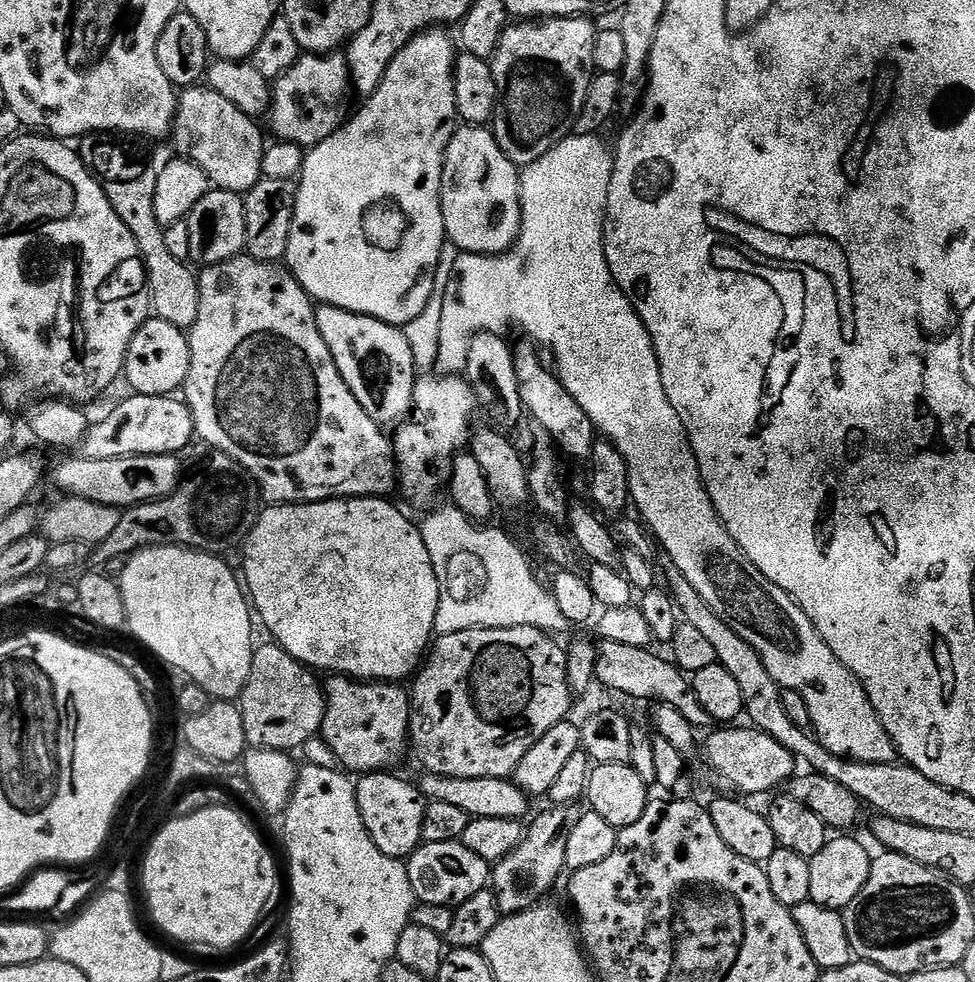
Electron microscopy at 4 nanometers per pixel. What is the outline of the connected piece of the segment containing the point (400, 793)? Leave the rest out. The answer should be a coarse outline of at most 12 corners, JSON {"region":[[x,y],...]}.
{"region":[[370,772],[355,781],[374,846],[407,861],[428,800],[415,783]]}

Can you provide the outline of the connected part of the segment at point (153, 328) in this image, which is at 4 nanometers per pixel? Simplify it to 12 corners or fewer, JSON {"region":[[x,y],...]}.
{"region":[[149,318],[126,350],[137,396],[179,393],[190,370],[185,329]]}

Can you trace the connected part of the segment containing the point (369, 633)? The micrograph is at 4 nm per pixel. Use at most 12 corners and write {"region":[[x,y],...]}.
{"region":[[388,498],[277,504],[251,607],[317,673],[404,682],[438,574]]}

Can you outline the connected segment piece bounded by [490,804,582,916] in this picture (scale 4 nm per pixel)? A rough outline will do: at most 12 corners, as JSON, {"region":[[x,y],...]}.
{"region":[[549,807],[495,861],[490,887],[504,916],[541,903],[565,875],[582,812]]}

